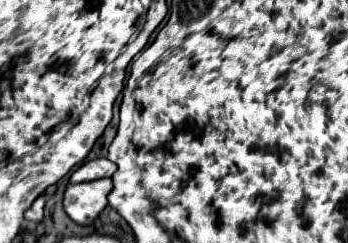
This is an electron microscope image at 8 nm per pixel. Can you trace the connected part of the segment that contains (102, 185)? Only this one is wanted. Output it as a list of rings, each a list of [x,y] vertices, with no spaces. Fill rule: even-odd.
[[[111,178],[93,180],[85,184],[69,184],[63,198],[63,208],[67,216],[83,226],[93,224],[93,220],[107,206],[107,196],[113,188]]]

